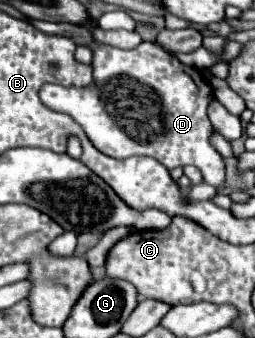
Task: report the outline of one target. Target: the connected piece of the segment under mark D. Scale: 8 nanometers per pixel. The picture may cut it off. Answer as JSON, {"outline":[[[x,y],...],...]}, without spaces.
{"outline":[[[28,18],[28,22],[50,36],[70,38],[76,46],[88,46],[92,50],[94,82],[84,86],[88,90],[64,88],[58,84],[42,86],[40,100],[50,110],[72,116],[82,126],[88,140],[106,156],[152,156],[168,170],[192,164],[200,168],[208,184],[216,190],[224,188],[226,166],[224,158],[210,144],[212,124],[206,116],[206,108],[214,100],[214,90],[200,70],[182,64],[176,56],[154,46],[152,42],[142,42],[132,50],[122,50],[96,42],[92,32],[84,26],[32,18]]]}

